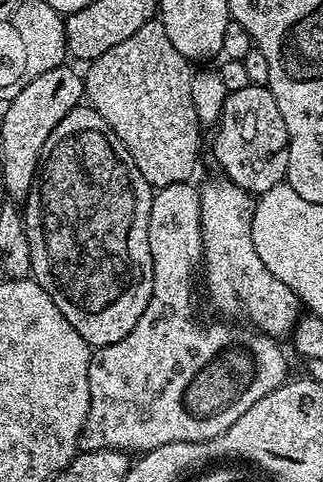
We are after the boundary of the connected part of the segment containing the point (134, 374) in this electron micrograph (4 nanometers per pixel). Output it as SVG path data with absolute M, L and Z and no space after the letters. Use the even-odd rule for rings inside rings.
M191 181L179 182L178 184L166 184L159 187L152 195L150 204L150 260L152 261L152 271L154 280L152 281L152 295L146 304L146 312L138 316L138 324L122 336L122 340L117 342L103 343L99 348L92 350L90 360L90 412L86 416L86 424L80 433L80 450L122 450L125 452L145 452L154 448L159 448L162 444L171 444L174 441L206 441L212 437L225 433L228 428L240 416L247 411L258 400L262 400L270 392L274 392L279 386L286 382L288 374L288 358L284 355L284 350L277 339L271 338L269 334L264 334L255 328L249 328L244 324L229 324L224 322L212 322L208 330L204 326L199 326L192 317L196 310L192 307L192 301L196 298L196 286L198 290L198 263L203 259L204 249L202 248L202 208L200 207L200 191Z

